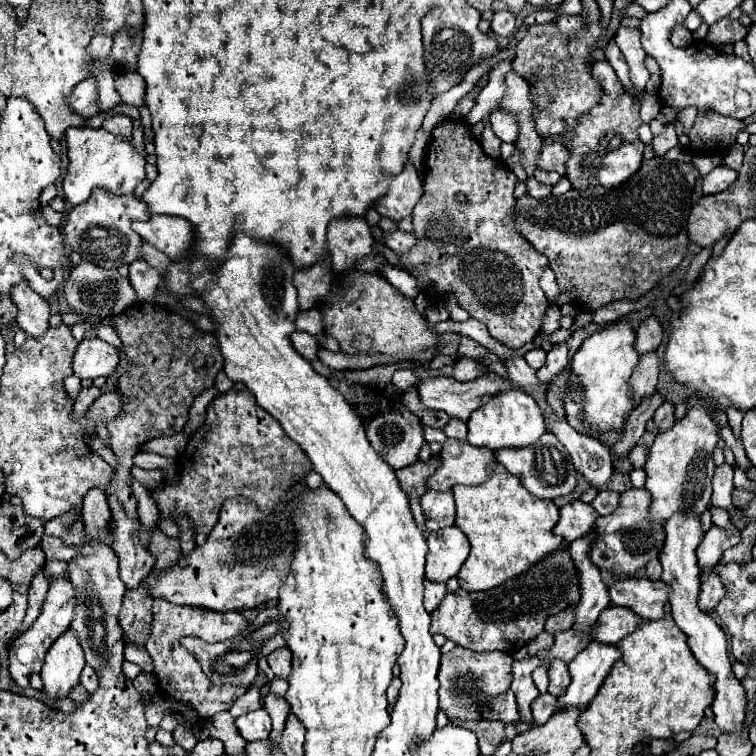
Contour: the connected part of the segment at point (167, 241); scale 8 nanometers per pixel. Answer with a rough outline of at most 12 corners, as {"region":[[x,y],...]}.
{"region":[[153,215],[133,231],[173,261],[193,249],[195,225]]}

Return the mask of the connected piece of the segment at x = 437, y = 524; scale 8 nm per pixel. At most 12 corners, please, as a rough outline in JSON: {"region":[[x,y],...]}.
{"region":[[425,491],[427,533],[455,523],[451,491]]}

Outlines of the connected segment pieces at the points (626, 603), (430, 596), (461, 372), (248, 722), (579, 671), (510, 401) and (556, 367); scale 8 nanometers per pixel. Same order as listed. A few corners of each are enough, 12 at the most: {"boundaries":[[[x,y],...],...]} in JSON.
{"boundaries":[[[623,579],[609,587],[613,607],[641,619],[663,617],[667,585]],[[425,581],[425,609],[431,613],[443,601],[443,583]],[[461,357],[455,365],[455,381],[479,377],[481,365],[475,359]],[[263,707],[235,719],[249,743],[267,739],[271,717]],[[591,641],[571,663],[557,711],[585,709],[597,695],[617,645]],[[521,389],[489,397],[467,421],[467,443],[533,445],[547,429]],[[555,345],[547,363],[537,371],[539,381],[549,383],[563,371],[567,345]]]}

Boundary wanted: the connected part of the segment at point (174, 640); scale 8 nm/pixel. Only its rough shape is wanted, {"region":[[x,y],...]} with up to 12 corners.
{"region":[[153,601],[145,649],[159,691],[201,719],[243,693],[215,687],[181,645],[215,643],[247,621],[237,611]]}

